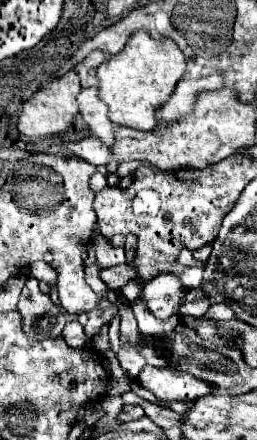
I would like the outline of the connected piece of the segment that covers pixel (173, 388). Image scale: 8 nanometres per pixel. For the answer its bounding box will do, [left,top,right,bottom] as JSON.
[138,365,216,401]

